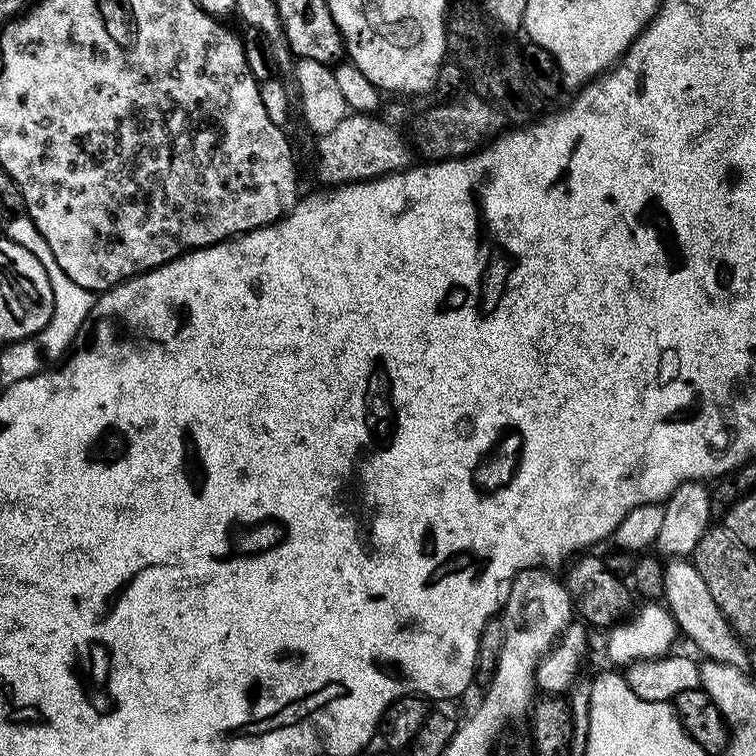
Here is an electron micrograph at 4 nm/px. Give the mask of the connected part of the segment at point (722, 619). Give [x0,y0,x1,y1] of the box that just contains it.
[662,558,749,669]

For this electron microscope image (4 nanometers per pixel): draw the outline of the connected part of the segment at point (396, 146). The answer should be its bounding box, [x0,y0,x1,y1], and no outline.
[316,112,413,186]

